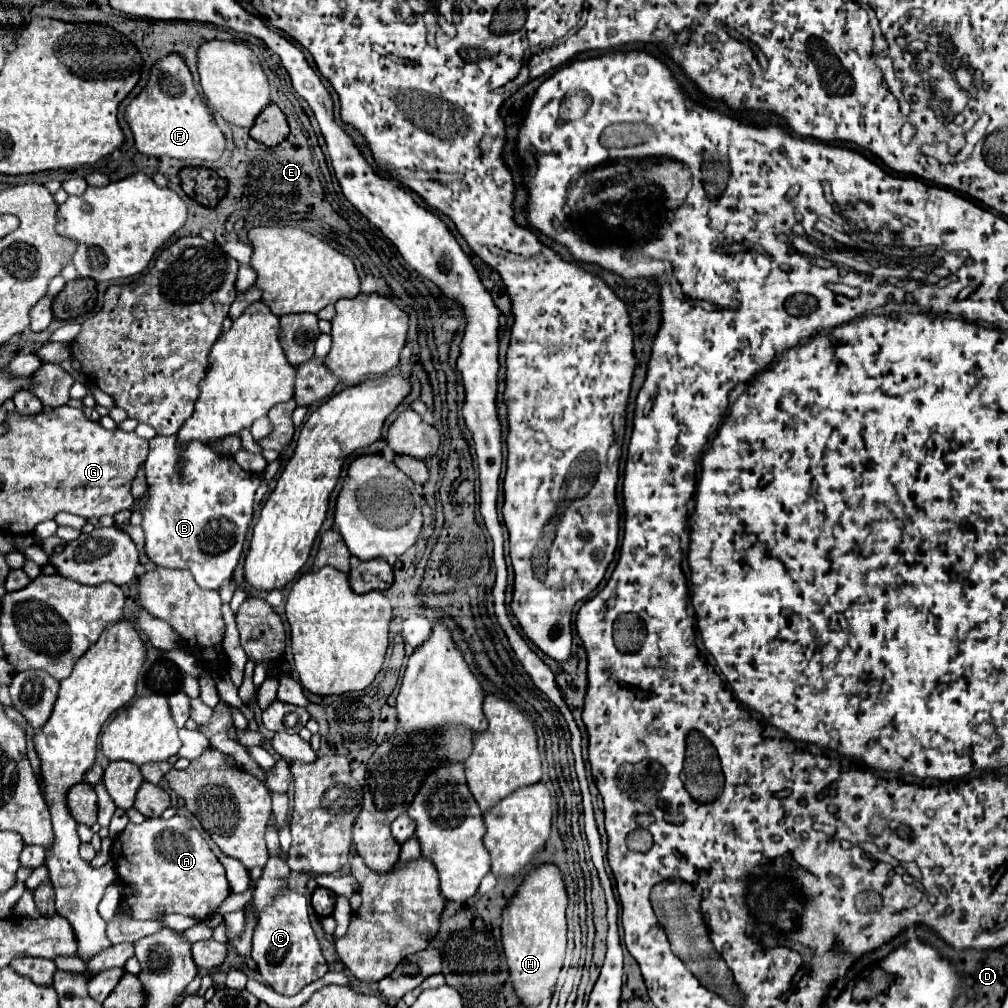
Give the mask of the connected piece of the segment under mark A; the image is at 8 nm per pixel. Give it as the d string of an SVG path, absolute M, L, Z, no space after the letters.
M179 814L169 820L145 818L141 824L129 822L113 840L111 858L119 880L131 890L131 894L123 898L125 908L119 912L127 912L127 916L135 916L135 920L157 920L167 914L205 920L217 912L231 892L223 864L191 822Z

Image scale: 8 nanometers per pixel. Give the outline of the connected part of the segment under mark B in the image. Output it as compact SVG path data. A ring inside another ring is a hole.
M155 436L149 440L145 474L151 492L147 508L143 510L141 528L145 532L145 550L149 558L161 568L189 570L201 588L219 590L223 582L231 580L241 558L245 534L253 518L253 494L259 486L261 474L245 472L237 466L233 456L217 454L203 442L191 442L187 448L179 448L177 436Z

